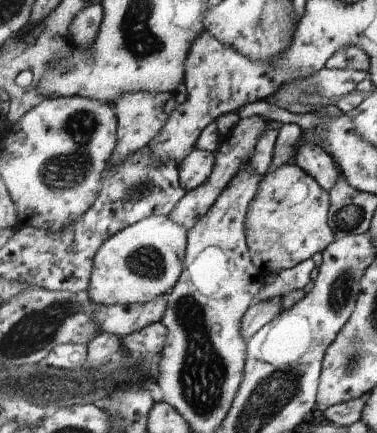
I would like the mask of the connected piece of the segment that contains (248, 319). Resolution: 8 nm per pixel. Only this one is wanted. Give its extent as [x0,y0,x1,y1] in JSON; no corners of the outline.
[243,297,284,341]

